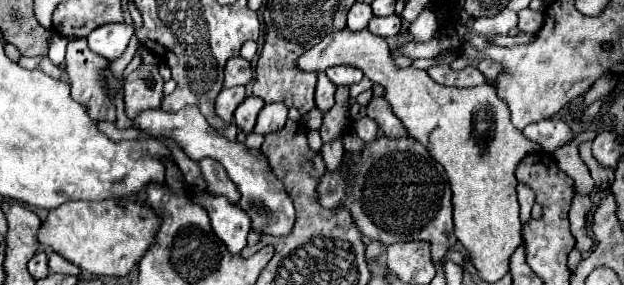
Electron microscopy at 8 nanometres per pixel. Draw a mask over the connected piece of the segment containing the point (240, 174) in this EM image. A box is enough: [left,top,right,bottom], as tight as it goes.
[132,107,296,237]

